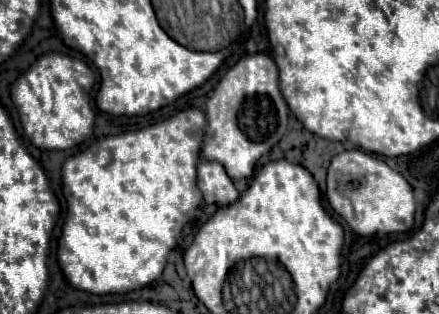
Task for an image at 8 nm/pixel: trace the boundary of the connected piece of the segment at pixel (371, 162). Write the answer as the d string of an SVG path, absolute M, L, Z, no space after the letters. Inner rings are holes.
M360 151L338 153L328 167L328 203L358 235L398 233L414 225L414 194L408 181L384 161Z

